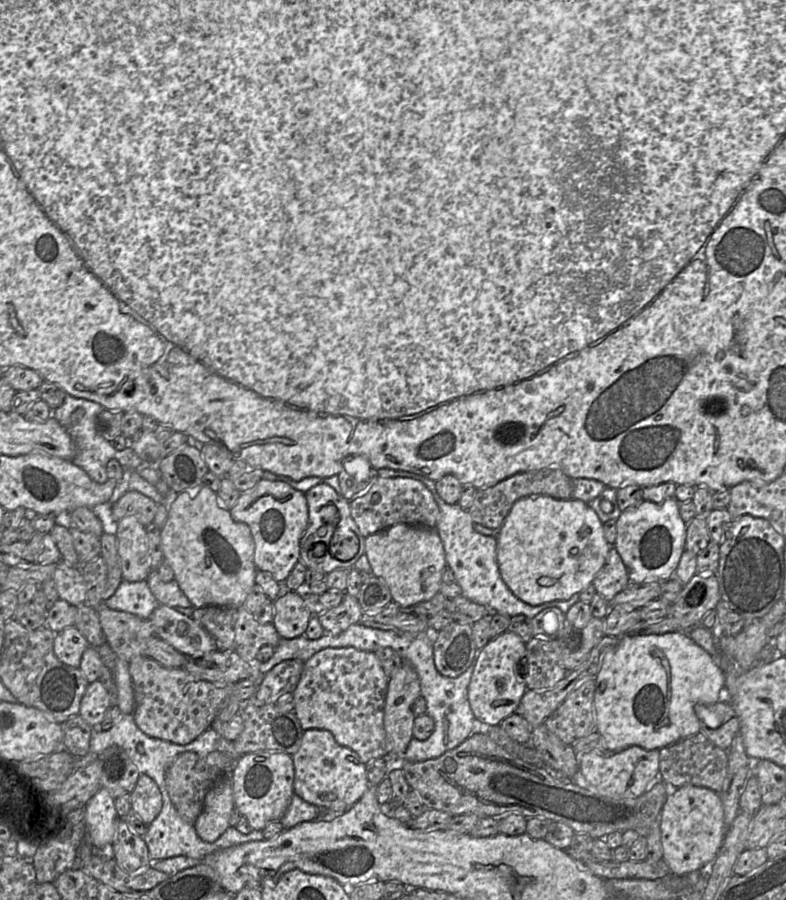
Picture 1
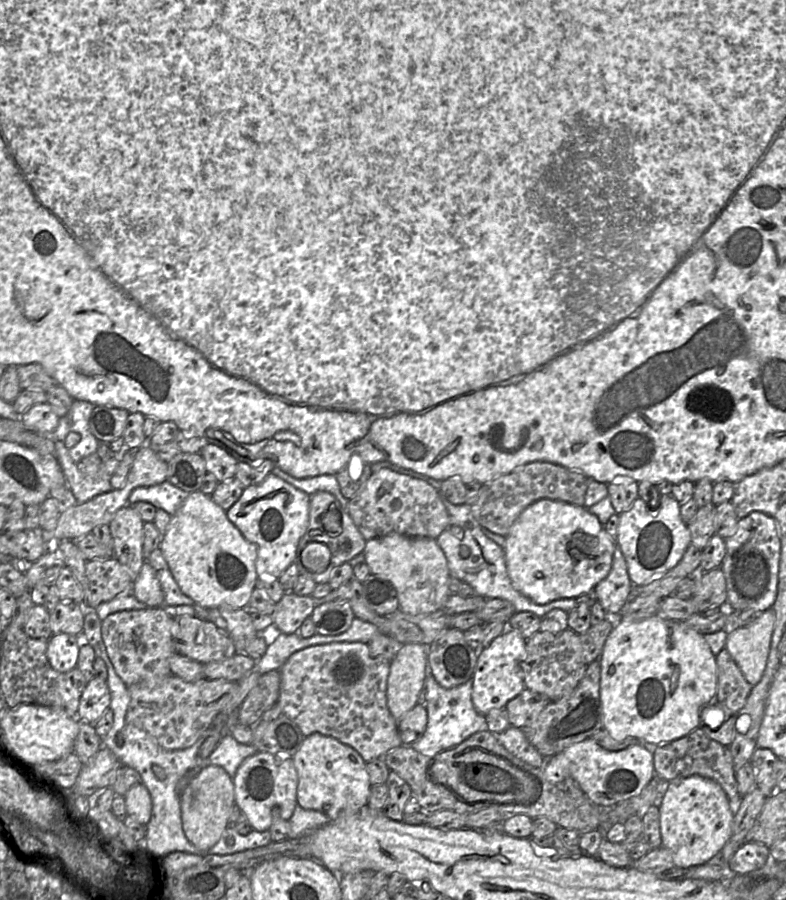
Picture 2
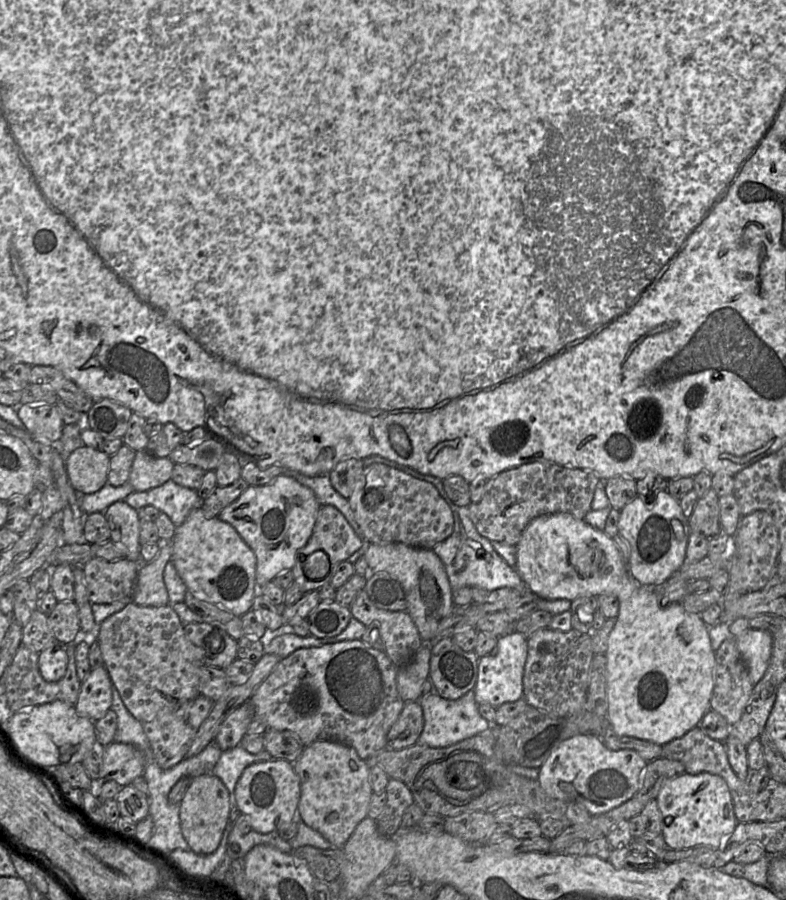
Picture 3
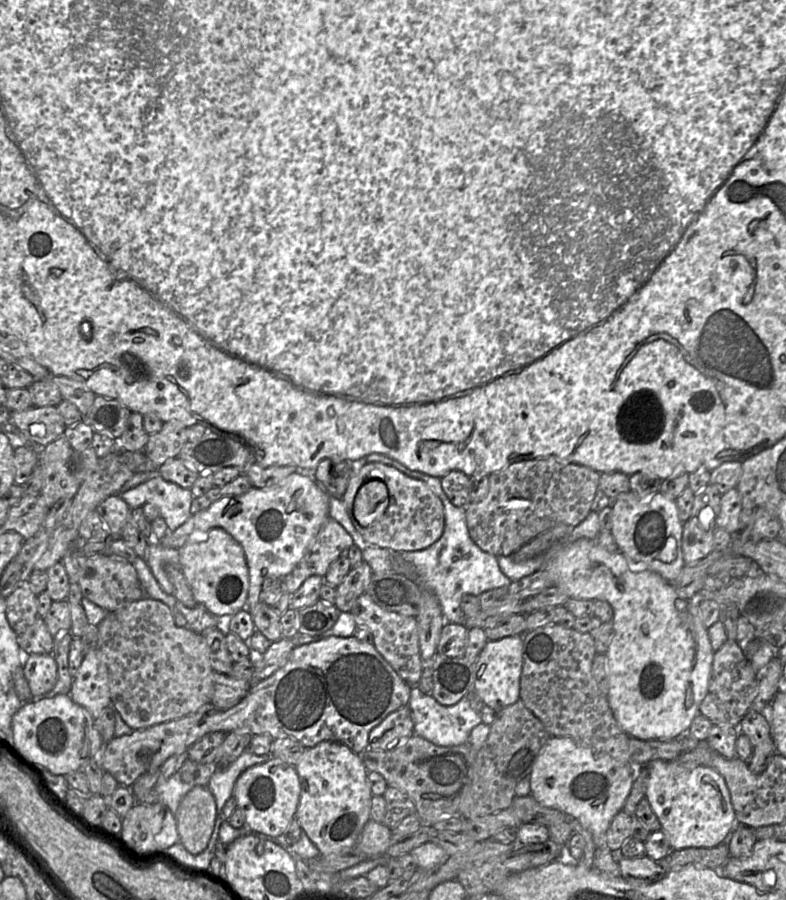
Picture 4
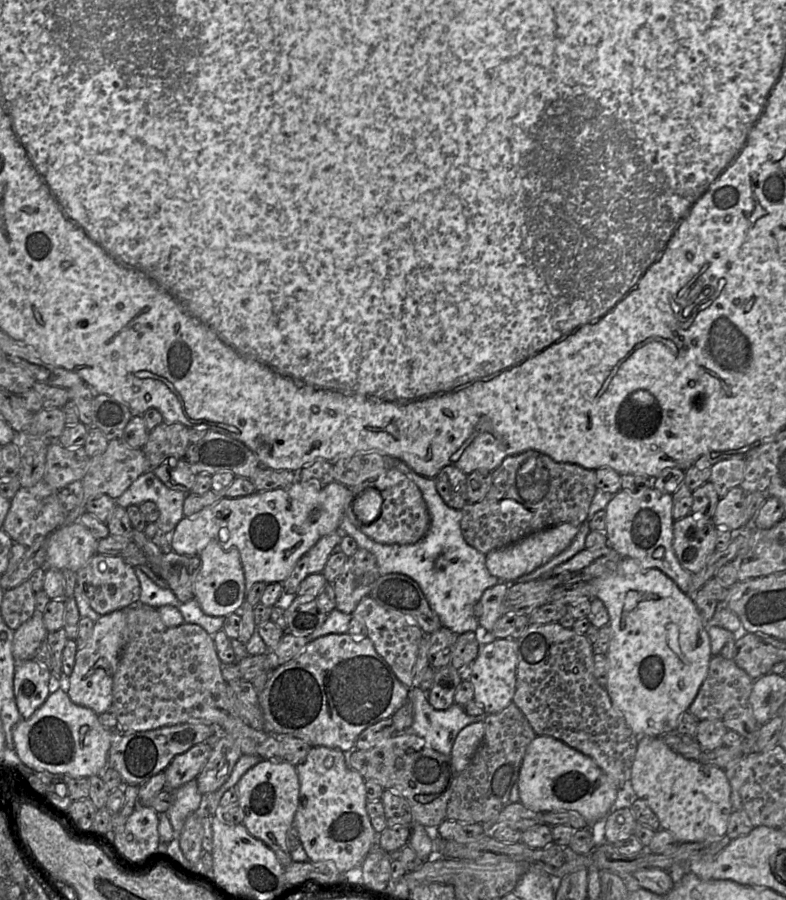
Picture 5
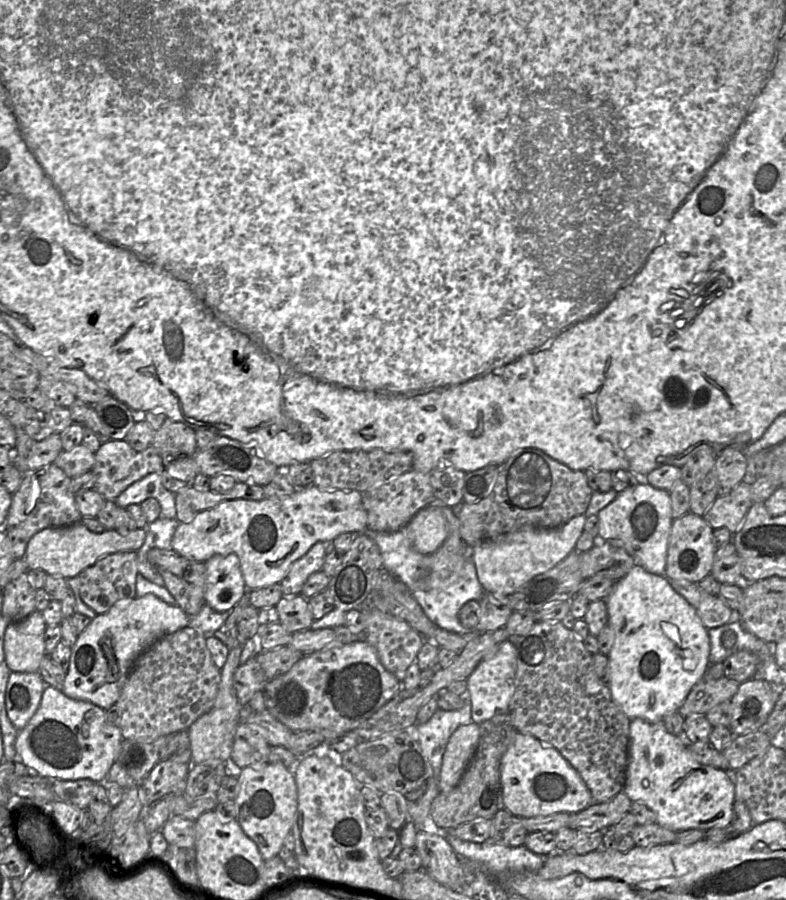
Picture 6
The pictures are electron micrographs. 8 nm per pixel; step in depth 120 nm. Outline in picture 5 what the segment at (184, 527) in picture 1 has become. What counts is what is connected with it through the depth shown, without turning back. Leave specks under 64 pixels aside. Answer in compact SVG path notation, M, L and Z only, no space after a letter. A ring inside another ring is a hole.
M209 543L199 554L200 570L194 582L194 599L209 616L227 617L235 613L245 600L245 577L239 551L223 549L218 543Z

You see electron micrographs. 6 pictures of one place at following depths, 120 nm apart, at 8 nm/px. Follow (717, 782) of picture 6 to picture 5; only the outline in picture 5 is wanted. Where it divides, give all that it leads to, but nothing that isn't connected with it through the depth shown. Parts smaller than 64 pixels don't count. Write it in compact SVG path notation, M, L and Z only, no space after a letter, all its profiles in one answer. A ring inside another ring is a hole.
M641 737L638 740L630 782L635 797L644 800L658 817L661 829L672 833L679 842L703 842L721 839L726 835L733 808L731 786L725 770L682 757L673 752L660 737Z

